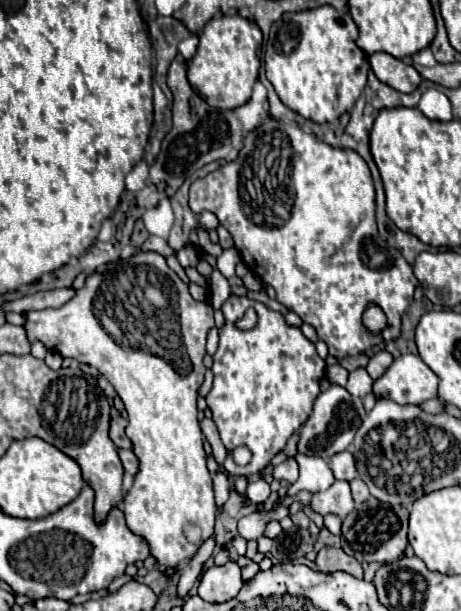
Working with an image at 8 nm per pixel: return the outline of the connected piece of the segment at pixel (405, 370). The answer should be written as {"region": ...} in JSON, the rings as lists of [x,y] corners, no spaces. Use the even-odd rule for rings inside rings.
{"region":[[[401,355],[393,361],[383,377],[373,383],[377,397],[393,399],[401,405],[417,405],[437,397],[439,377],[417,355]]]}

